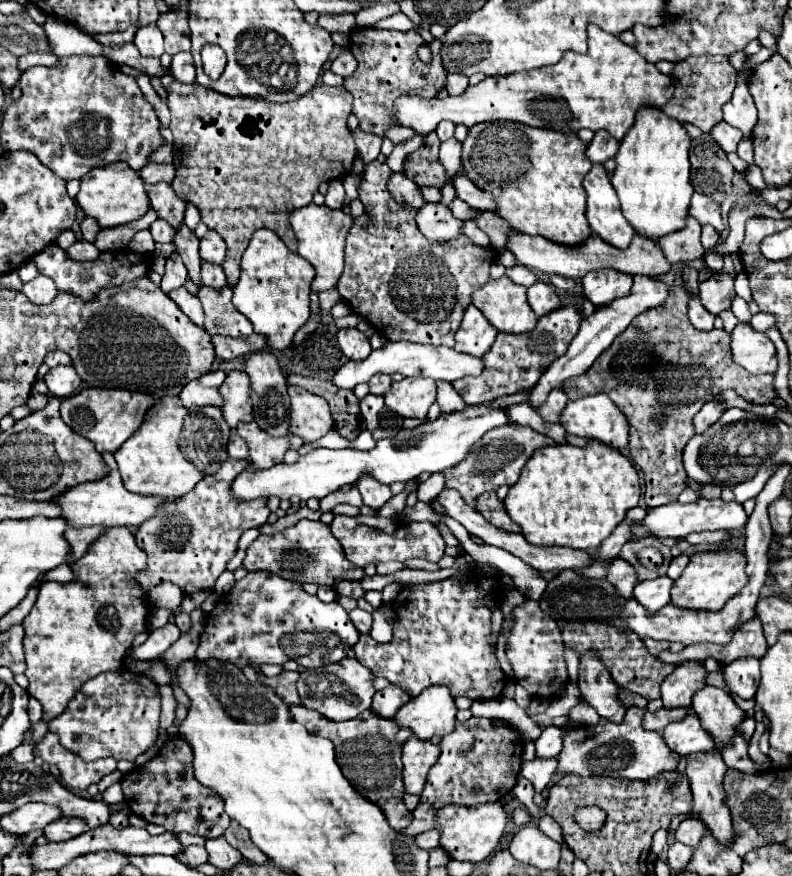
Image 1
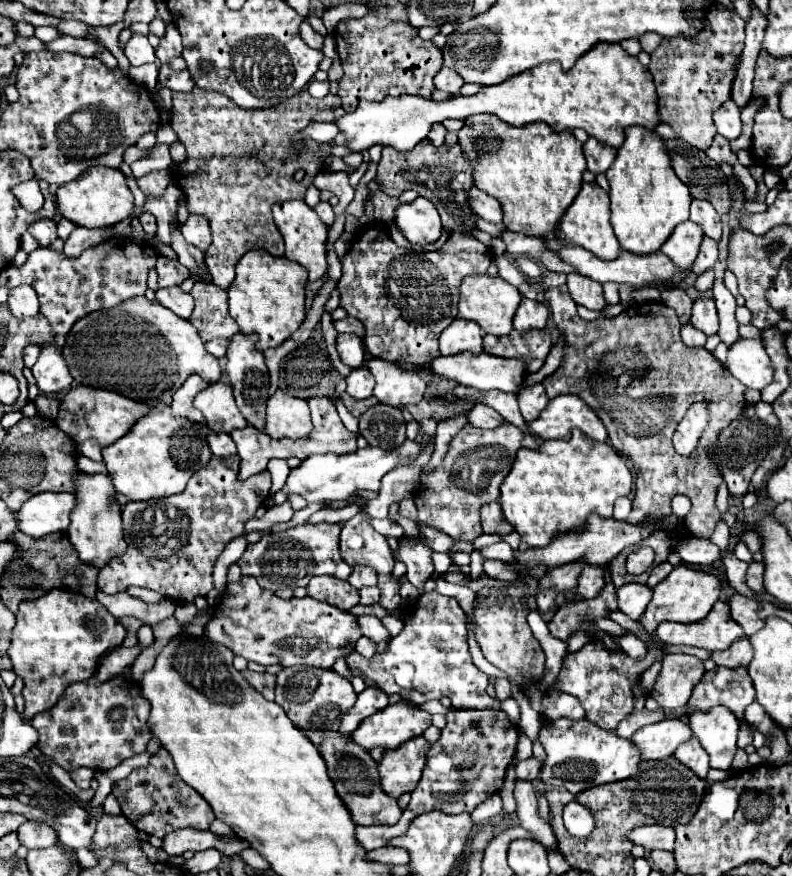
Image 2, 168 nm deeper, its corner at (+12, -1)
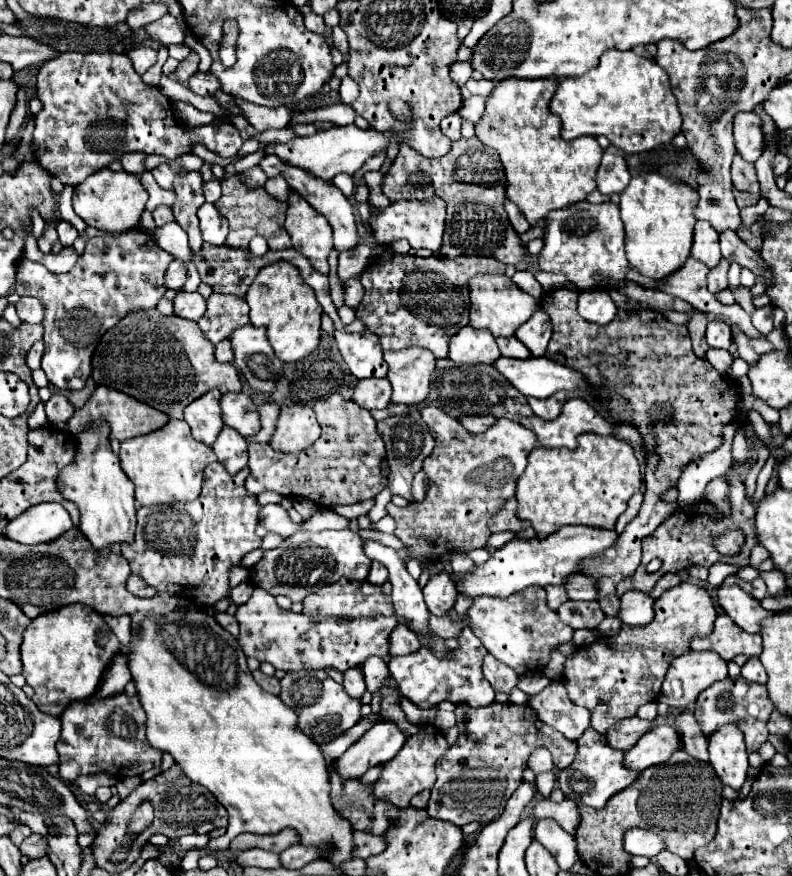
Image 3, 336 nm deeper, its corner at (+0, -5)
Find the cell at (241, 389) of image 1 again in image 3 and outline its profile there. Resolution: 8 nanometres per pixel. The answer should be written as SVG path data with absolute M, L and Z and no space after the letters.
M243 392L223 394L221 408L223 408L223 422L227 426L235 428L243 438L255 436L261 430L257 406L253 404L253 400L247 394L243 394Z

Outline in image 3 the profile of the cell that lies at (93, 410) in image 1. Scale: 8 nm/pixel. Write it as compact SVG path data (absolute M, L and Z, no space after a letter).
M97 386L97 390L91 394L91 398L87 400L87 404L79 410L75 410L73 418L69 420L69 432L71 434L79 434L83 426L95 422L95 420L105 420L109 422L111 426L111 438L123 442L127 438L135 438L135 436L141 436L141 434L149 434L149 432L155 432L159 428L163 428L167 422L169 422L169 416L119 392L119 390L111 390L107 386Z

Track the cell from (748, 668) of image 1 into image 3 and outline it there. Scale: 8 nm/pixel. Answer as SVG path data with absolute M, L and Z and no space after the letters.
M731 678L723 682L715 682L707 690L703 690L695 700L695 718L697 718L697 724L701 726L701 732L707 734L709 738L723 724L737 724L745 736L747 752L757 752L757 748L767 740L769 736L767 720L771 712L773 712L773 704L767 696L767 688L763 684L749 684L741 678L735 682Z

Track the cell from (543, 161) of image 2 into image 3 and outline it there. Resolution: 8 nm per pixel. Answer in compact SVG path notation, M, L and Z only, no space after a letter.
M555 76L551 80L501 80L487 96L485 114L475 124L477 138L499 152L507 176L507 198L521 208L531 226L551 210L585 200L595 190L595 174L603 154L597 138L569 142L561 138L561 120L549 110L557 86L559 78Z

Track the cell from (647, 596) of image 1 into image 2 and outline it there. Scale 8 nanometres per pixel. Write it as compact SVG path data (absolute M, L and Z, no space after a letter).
M625 584L617 590L617 602L619 610L625 612L629 618L639 620L639 616L645 612L647 604L651 602L653 590L647 588L645 584Z

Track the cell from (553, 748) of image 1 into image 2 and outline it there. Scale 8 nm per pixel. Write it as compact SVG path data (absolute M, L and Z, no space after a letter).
M531 756L529 760L521 760L521 762L517 764L517 768L515 768L517 778L519 778L519 780L535 780L535 778L539 776L541 764L543 764L543 762L541 762L539 758L535 758L535 756Z

